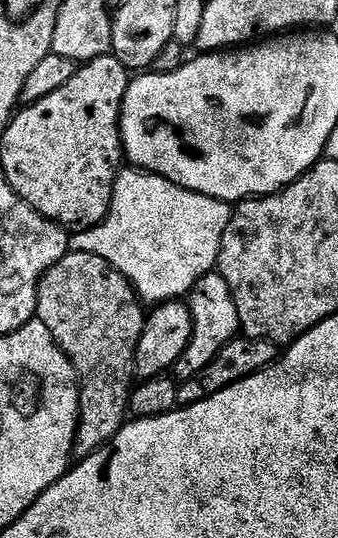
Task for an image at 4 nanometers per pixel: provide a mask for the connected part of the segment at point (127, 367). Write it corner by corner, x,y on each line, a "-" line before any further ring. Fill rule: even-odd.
70,250
41,278
37,286
36,318
47,325
51,337
77,370
81,411
77,414
77,439
73,443
73,453
78,460
85,459
105,443
111,442
115,433
119,433
127,422
129,392
135,379
133,358
145,328
146,308
134,291
133,284
107,260
95,257
95,253

